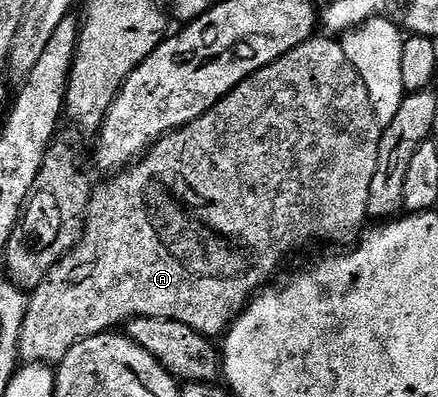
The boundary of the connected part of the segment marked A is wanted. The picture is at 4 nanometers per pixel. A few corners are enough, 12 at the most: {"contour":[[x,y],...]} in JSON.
{"contour":[[313,35],[92,192],[25,361],[219,337],[369,219],[382,126]]}

